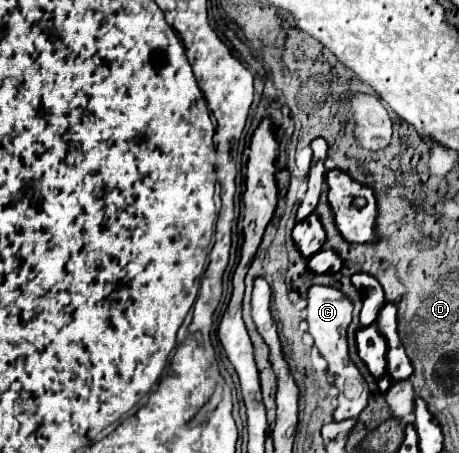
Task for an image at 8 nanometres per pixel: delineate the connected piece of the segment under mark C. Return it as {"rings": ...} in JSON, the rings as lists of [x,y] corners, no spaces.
{"rings":[[[311,286],[307,292],[307,308],[305,308],[305,320],[309,324],[309,334],[315,340],[315,348],[319,354],[327,360],[327,372],[333,376],[333,384],[339,390],[337,394],[337,410],[333,412],[333,420],[345,420],[345,418],[357,418],[359,412],[367,406],[369,398],[369,388],[357,366],[349,358],[347,350],[347,328],[351,324],[351,314],[353,314],[353,304],[351,300],[339,292],[337,288],[331,286]]]}

